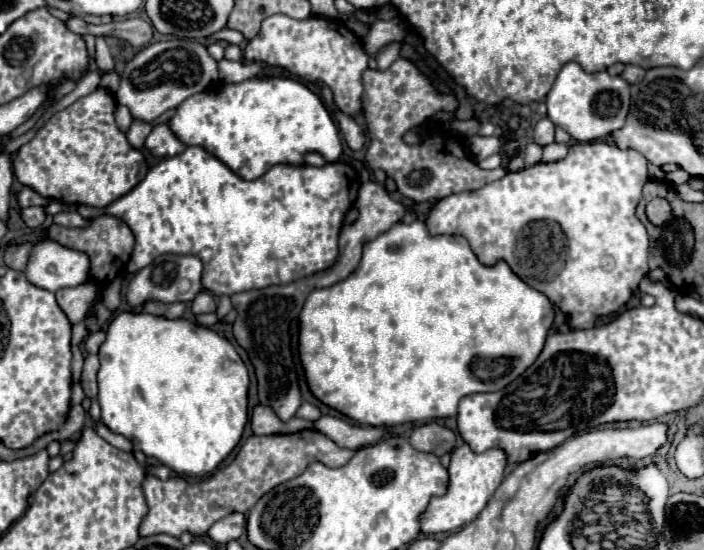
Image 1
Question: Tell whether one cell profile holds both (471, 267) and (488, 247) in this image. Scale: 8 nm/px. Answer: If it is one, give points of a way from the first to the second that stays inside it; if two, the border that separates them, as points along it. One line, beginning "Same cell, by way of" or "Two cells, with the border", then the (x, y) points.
Two cells, with the border (447, 235), (459, 235), (466, 238), (473, 252), (483, 264), (492, 266), (497, 260), (504, 260), (517, 275)

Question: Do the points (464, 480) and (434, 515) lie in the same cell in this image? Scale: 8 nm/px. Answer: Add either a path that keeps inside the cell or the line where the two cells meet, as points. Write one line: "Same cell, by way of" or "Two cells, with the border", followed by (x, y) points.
Same cell, by way of (454, 484), (441, 513)

